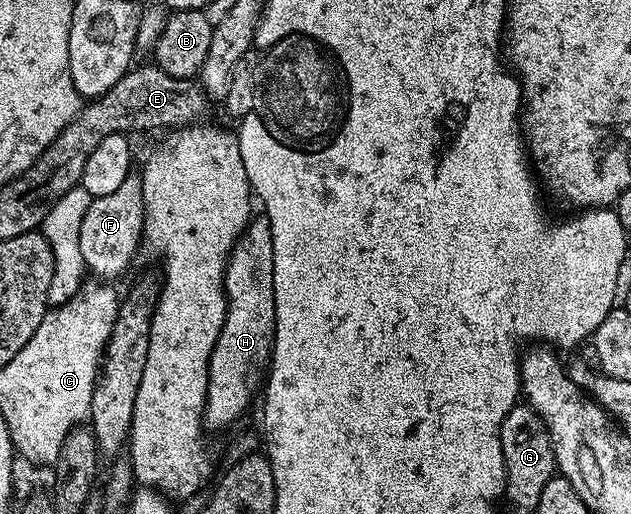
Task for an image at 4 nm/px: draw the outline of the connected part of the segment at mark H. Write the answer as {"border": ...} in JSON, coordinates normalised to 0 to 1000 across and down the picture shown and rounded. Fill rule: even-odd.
{"border":[[[410,414],[372,471],[372,484],[353,531],[360,615],[328,720],[328,786],[322,792],[322,819],[330,833],[360,831],[376,821],[390,804],[404,759],[406,768],[412,759],[414,732],[425,712],[436,656],[431,500],[429,432],[422,418]]]}

